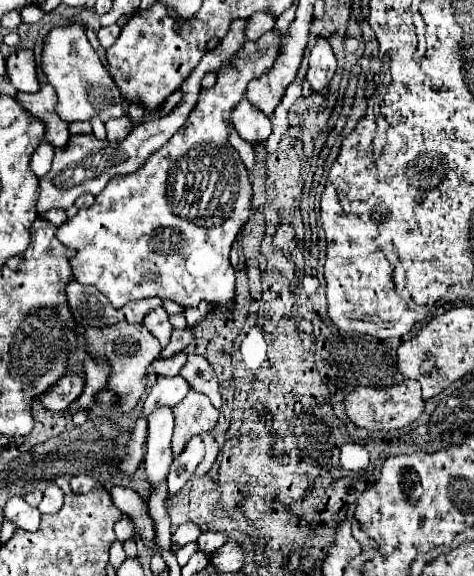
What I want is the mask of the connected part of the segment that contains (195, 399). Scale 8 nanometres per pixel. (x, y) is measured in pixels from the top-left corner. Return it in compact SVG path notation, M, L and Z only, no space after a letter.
M189 389L187 397L173 407L175 433L173 433L173 457L177 457L185 443L203 431L211 431L219 419L219 411L211 405L209 397Z

